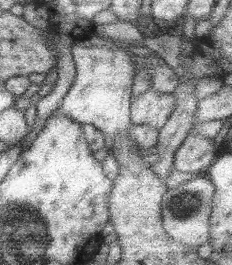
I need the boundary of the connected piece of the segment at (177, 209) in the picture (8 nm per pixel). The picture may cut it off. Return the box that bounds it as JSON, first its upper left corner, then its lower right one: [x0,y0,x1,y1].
[160,175,213,248]

